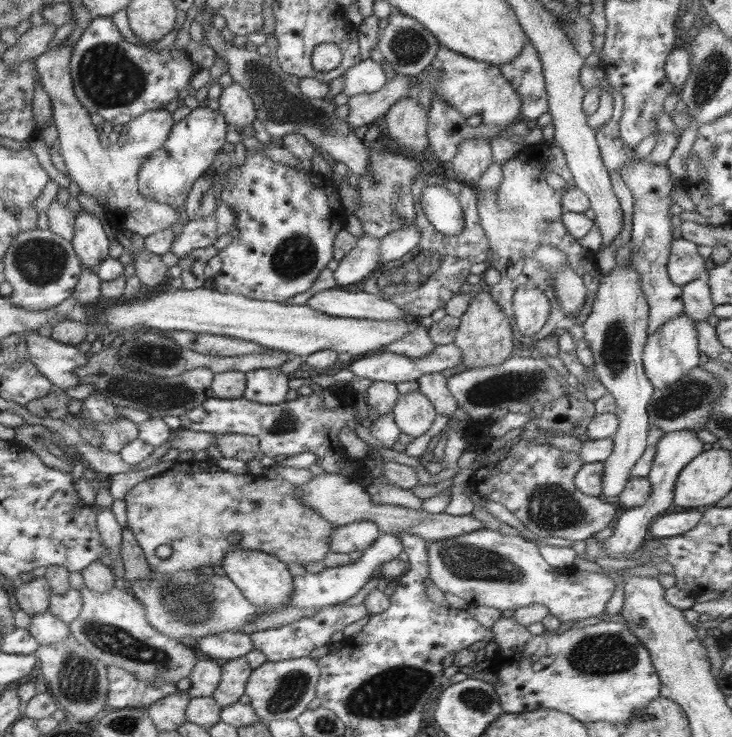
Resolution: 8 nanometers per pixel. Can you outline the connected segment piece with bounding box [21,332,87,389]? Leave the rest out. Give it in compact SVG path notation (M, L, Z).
M26 332L21 336L27 358L53 386L66 389L83 383L75 376L75 368L87 363L87 358L76 346L60 344L39 336L38 332Z

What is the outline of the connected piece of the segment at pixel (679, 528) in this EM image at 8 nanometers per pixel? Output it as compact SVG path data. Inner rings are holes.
M689 509L682 512L671 512L666 514L663 512L661 516L655 519L650 527L650 533L659 538L673 538L682 532L691 530L702 515L702 509Z

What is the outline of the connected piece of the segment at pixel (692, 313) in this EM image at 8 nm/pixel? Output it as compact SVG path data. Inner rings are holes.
M693 280L682 286L682 300L684 313L693 320L707 320L707 316L713 312L713 301L710 297L708 282Z

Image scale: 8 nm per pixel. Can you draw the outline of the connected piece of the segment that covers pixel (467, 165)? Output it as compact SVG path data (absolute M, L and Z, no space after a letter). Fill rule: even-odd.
M485 138L462 140L451 160L456 180L470 185L493 162L490 141L485 140Z

